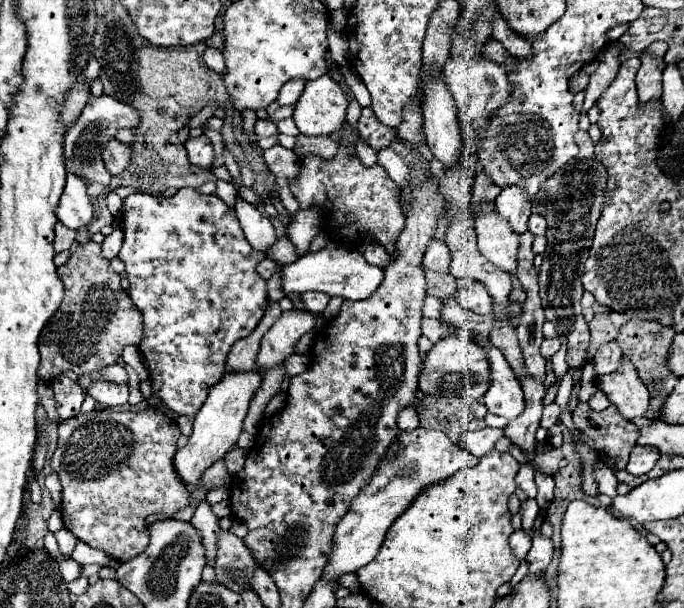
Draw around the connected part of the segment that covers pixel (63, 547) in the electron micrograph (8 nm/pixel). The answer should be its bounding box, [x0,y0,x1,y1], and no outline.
[54,529,78,557]

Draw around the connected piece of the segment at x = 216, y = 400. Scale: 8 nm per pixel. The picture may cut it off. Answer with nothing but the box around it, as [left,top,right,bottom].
[174,369,264,487]

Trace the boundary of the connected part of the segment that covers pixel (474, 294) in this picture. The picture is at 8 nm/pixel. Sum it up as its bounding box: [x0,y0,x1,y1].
[456,281,492,313]

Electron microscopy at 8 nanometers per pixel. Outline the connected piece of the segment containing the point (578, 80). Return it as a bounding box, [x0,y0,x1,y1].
[570,71,588,93]

